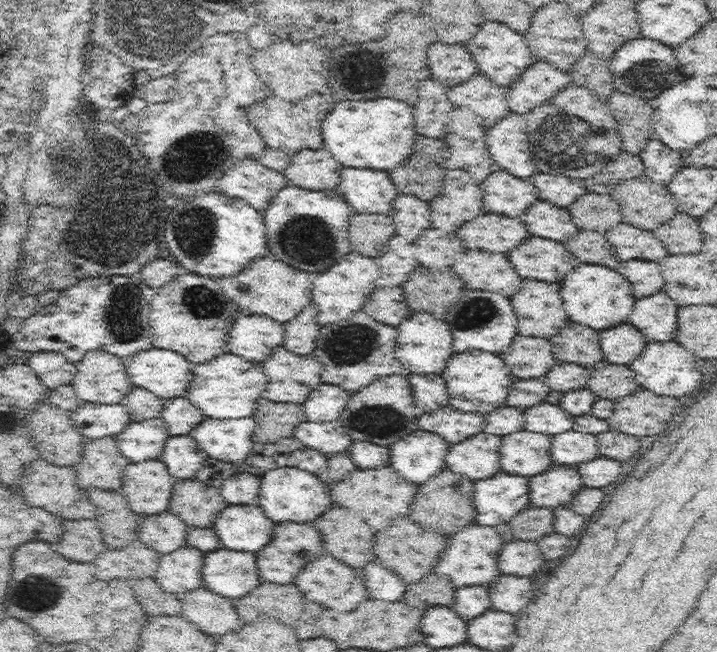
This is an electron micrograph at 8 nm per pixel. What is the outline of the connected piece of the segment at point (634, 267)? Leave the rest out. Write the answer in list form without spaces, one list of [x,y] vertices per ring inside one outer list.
[[[632,260],[621,262],[617,272],[631,285],[634,298],[642,300],[662,292],[665,279],[662,275],[662,267],[659,263]]]

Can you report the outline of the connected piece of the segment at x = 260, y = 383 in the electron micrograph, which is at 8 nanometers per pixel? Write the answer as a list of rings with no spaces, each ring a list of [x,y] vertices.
[[[232,353],[194,365],[194,378],[187,398],[210,418],[234,420],[251,417],[258,410],[262,392],[268,385],[268,378],[260,366],[261,363],[250,362],[244,357],[238,358]]]

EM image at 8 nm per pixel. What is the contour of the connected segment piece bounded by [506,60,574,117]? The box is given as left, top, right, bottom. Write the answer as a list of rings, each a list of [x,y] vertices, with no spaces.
[[[537,60],[526,68],[514,86],[508,88],[506,99],[511,112],[527,117],[534,108],[549,103],[558,92],[570,87],[573,79],[567,70]]]

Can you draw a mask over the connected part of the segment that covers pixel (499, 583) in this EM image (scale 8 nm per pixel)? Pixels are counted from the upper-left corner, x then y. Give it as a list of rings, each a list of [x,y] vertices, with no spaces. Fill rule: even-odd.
[[[501,574],[488,588],[491,611],[510,612],[510,614],[524,610],[534,594],[530,578],[514,575]]]

